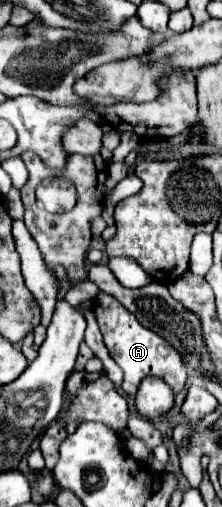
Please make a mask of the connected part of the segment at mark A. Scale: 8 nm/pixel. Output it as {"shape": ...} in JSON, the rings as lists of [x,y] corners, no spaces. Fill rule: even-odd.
{"shape":[[[98,293],[94,299],[94,313],[98,317],[100,329],[102,329],[102,337],[104,337],[104,345],[110,353],[110,357],[118,363],[118,367],[124,373],[122,379],[122,391],[130,397],[134,397],[134,393],[138,391],[138,387],[144,377],[162,377],[174,393],[180,393],[184,389],[186,383],[186,367],[184,361],[180,357],[180,353],[170,347],[166,341],[162,341],[156,333],[144,329],[138,319],[124,309],[112,295],[106,293]],[[168,365],[168,367],[162,367]]]}

